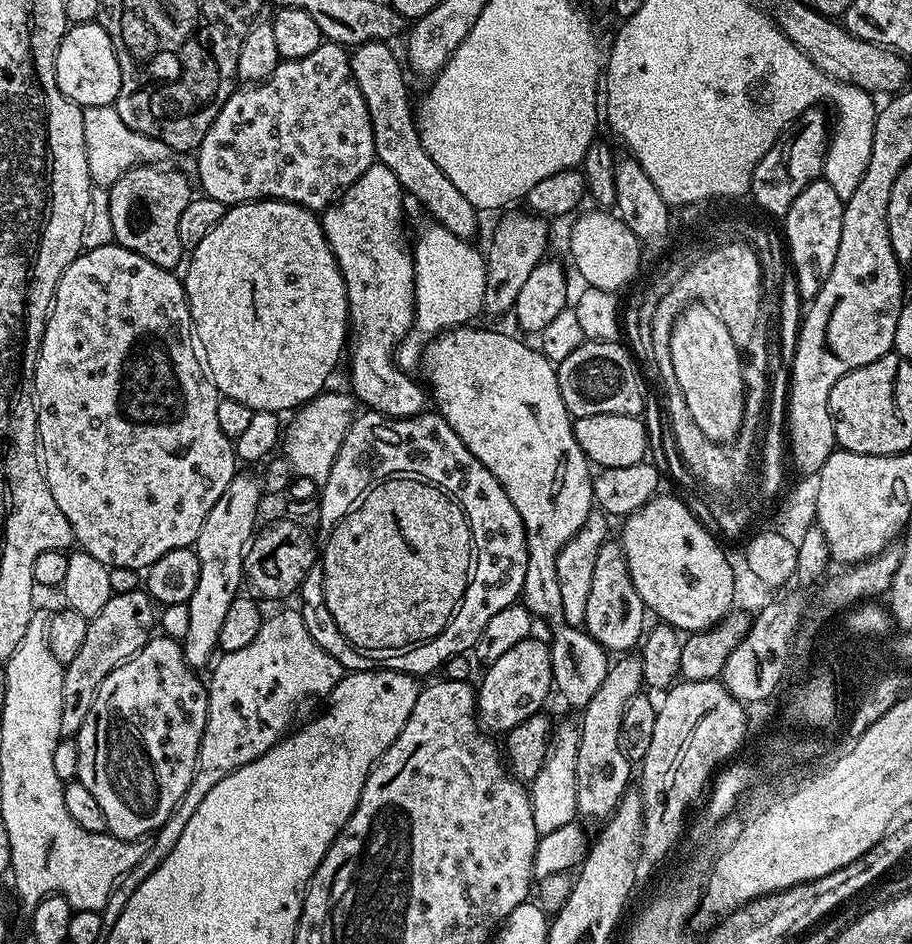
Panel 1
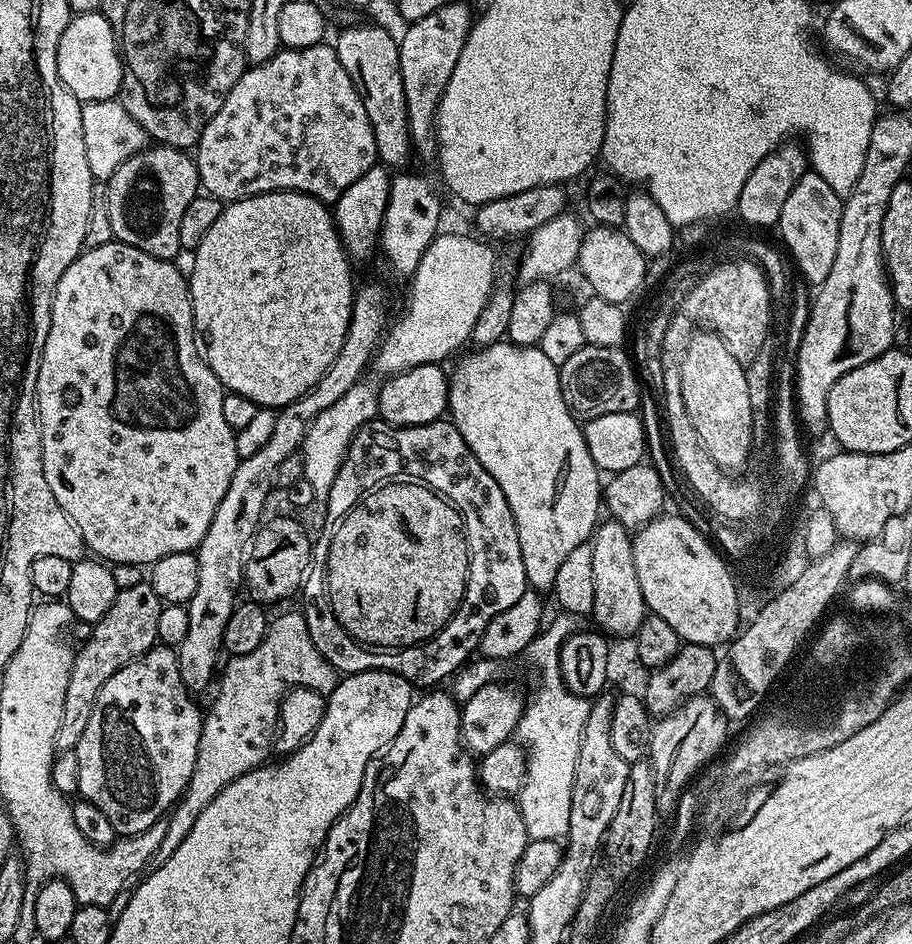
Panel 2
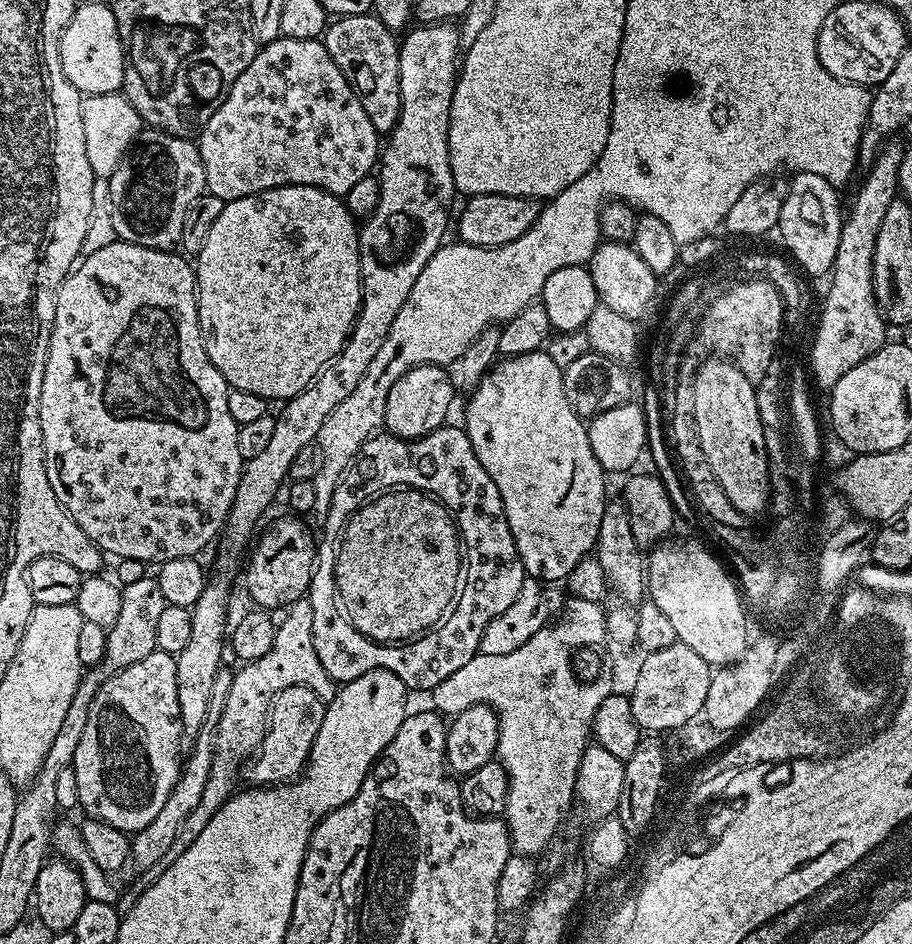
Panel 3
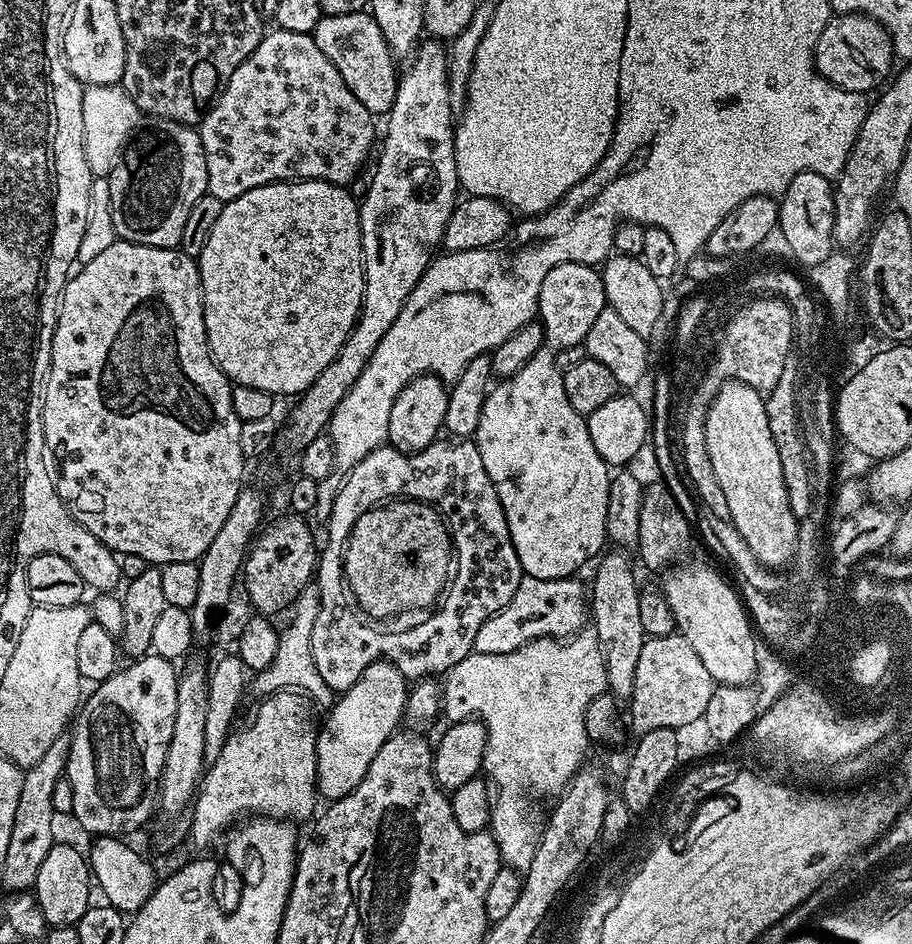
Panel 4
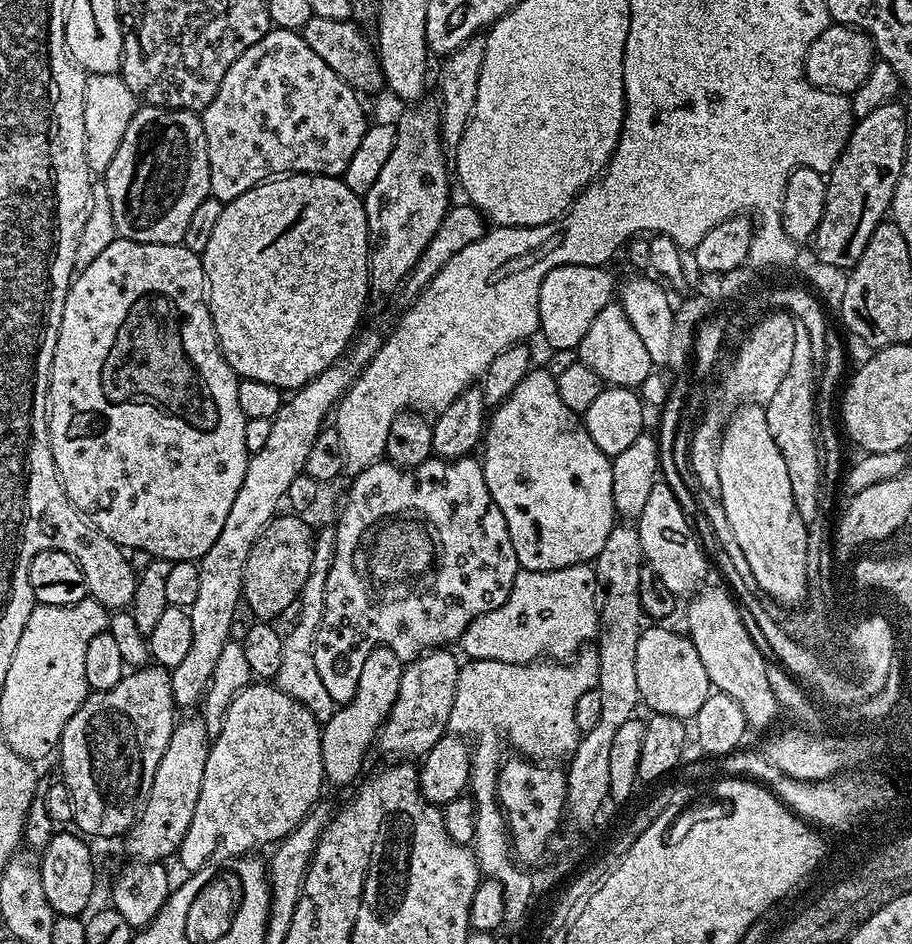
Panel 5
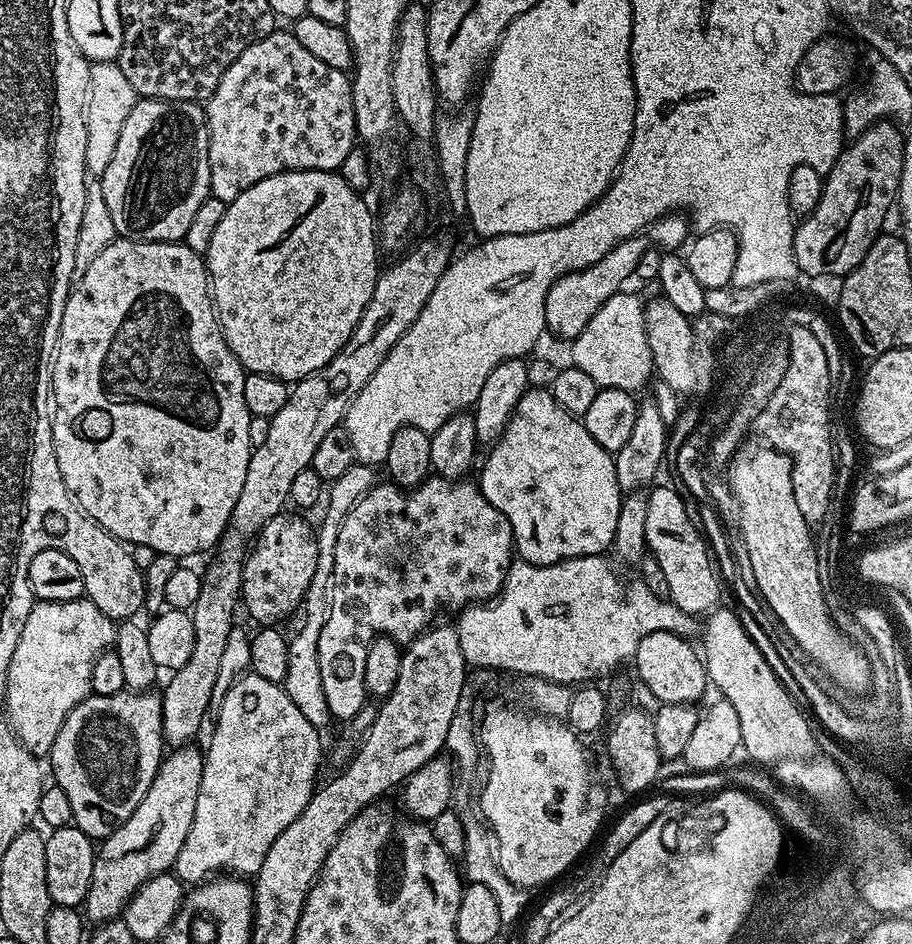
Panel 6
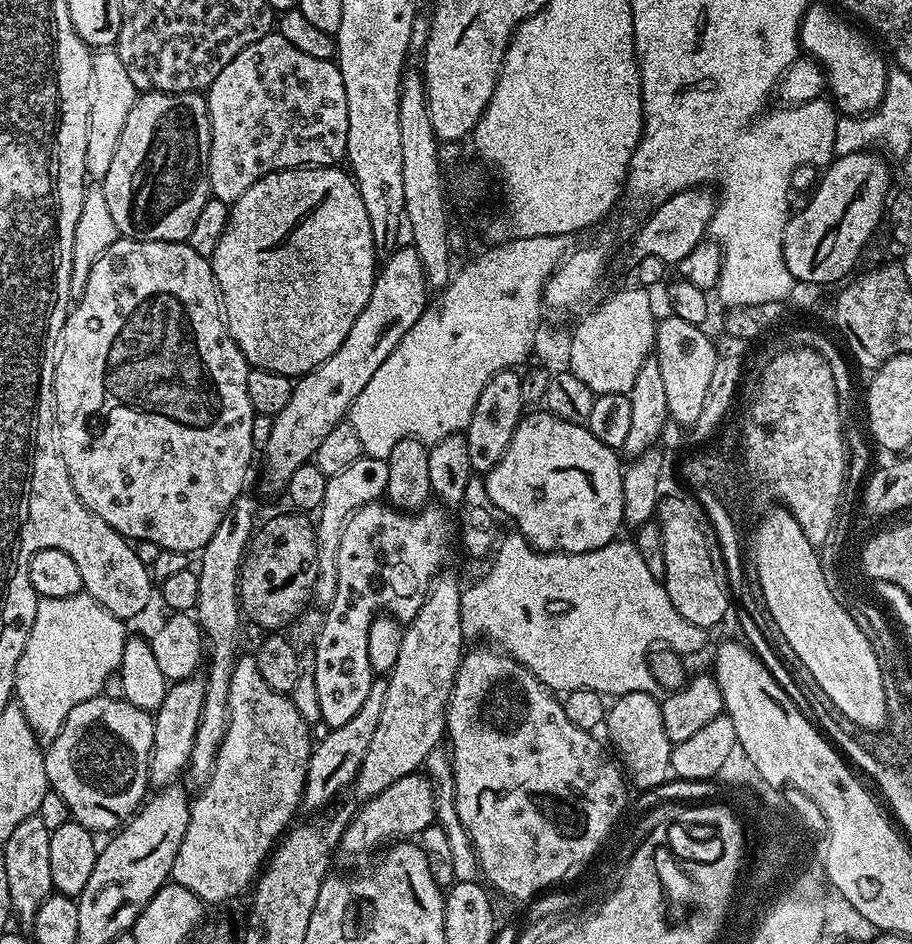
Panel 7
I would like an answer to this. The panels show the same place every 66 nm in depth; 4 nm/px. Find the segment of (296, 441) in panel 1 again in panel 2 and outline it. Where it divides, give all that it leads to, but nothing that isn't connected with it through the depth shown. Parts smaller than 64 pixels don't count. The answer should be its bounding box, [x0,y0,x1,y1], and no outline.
[298,382,380,538]

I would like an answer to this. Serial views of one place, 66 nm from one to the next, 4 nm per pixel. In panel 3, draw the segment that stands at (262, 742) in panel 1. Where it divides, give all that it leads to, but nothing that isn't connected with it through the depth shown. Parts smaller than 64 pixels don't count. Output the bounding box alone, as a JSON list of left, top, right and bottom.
[158,598,338,872]

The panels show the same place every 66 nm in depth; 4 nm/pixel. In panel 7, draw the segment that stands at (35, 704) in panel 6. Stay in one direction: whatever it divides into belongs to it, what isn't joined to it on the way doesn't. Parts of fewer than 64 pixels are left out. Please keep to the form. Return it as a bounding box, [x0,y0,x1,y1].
[14,592,118,745]

